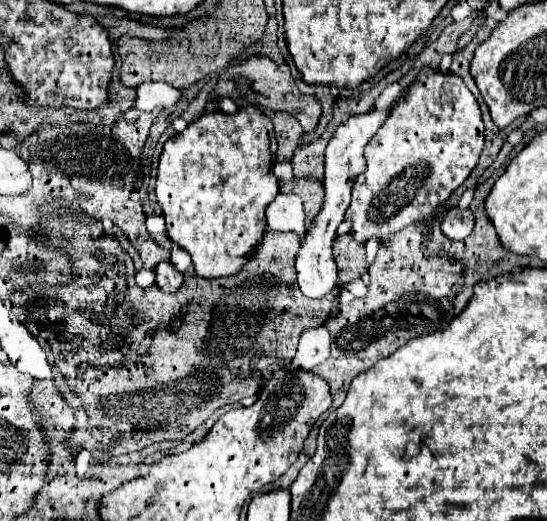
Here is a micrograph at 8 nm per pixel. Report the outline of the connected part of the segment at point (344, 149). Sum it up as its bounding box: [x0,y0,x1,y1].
[296,103,396,299]

